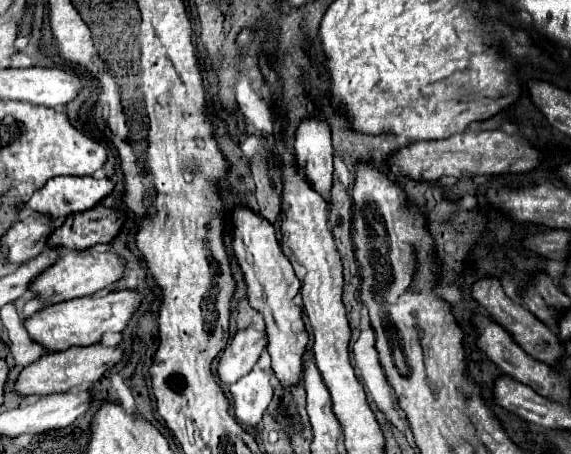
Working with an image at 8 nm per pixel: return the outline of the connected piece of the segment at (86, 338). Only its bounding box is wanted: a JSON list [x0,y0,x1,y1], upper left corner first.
[25,290,143,352]

